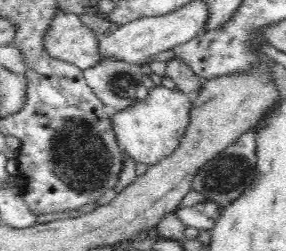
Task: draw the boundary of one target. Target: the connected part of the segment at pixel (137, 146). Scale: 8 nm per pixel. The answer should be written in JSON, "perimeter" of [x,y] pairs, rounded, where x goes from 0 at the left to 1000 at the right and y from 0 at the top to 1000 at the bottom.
{"perimeter":[[[542,343],[517,371],[510,402],[479,410],[423,446],[388,450],[388,474],[413,550],[413,578],[451,637],[476,657],[528,669],[626,590],[664,482],[671,386],[633,359]]]}

